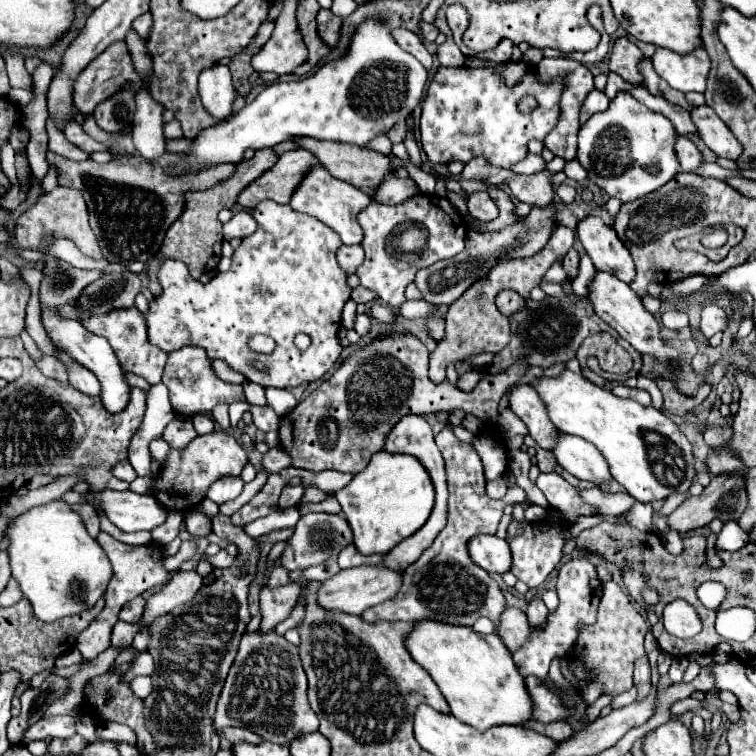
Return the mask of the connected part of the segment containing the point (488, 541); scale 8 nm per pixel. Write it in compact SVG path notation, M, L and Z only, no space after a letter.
M476 535L468 543L468 555L470 559L486 569L488 573L506 573L512 565L510 549L506 539L500 539L496 535Z

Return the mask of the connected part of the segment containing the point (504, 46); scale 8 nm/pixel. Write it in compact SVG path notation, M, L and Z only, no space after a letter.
M504 39L504 41L500 41L500 45L496 45L496 49L482 51L480 57L490 59L490 61L510 61L510 57L512 57L512 41Z

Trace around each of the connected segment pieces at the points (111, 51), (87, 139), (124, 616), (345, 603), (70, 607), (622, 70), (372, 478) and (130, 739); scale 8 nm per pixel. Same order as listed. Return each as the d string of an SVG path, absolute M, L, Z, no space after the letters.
M118 41L118 43L112 43L102 55L98 55L98 57L80 73L80 77L78 77L76 83L74 83L74 105L76 105L76 109L78 109L82 115L90 115L100 101L104 101L104 99L108 99L110 95L114 95L124 83L136 85L136 91L142 87L142 81L140 81L140 77L138 77L136 71L134 71L134 65L132 65L132 59L130 59L130 53L128 53L126 43L124 43L124 41Z
M72 121L72 123L66 127L64 135L66 135L66 139L68 139L70 143L74 143L76 147L80 147L80 149L82 149L82 151L86 151L86 153L106 151L106 149L108 149L104 143L94 141L94 139L92 139L84 129L82 129L82 125L80 125L78 121Z
M140 595L140 597L136 597L136 599L132 599L130 603L126 603L124 607L122 607L122 611L120 611L120 619L122 621L126 621L126 623L136 623L138 619L140 619L140 615L142 615L142 611L144 611L144 597Z
M366 565L366 567L342 569L338 575L334 575L332 579L322 583L322 587L318 591L318 603L330 611L362 615L364 609L370 609L370 607L394 597L400 591L402 581L404 581L404 571L394 571L394 569L388 569L386 565L380 565L380 567Z
M62 499L32 507L10 519L4 539L10 541L6 553L12 579L18 581L40 621L54 623L66 615L78 615L80 601L98 601L104 595L112 577L110 561L100 543L84 529L80 515Z
M620 37L614 41L614 49L608 57L608 67L610 71L622 75L628 83L642 85L642 75L636 69L640 59L642 59L642 51L628 37Z
M388 451L374 453L370 465L356 473L354 479L336 497L342 505L352 533L354 545L362 555L388 553L404 537L416 533L432 513L434 485L428 471L412 455L394 455Z
M104 723L98 727L98 735L102 735L104 739L110 741L126 741L130 745L138 745L138 737L136 733L128 727L128 725L120 725L120 723Z

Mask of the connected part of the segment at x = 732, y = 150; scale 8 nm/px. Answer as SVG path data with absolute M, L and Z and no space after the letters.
M708 105L692 107L690 111L692 121L698 129L700 139L718 155L726 159L738 159L742 153L742 145L736 141L736 137L730 133L730 129L724 125L724 121L710 109Z

